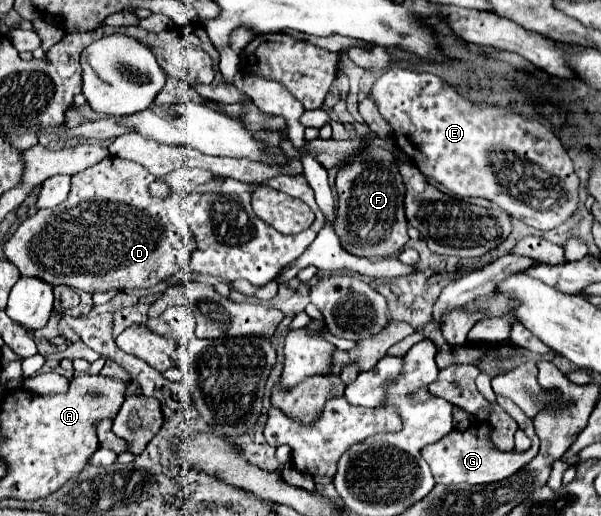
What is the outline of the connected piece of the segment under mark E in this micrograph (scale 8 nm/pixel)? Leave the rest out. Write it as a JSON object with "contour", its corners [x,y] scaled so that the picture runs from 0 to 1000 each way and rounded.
{"contour":[[[661,128],[621,163],[617,182],[657,248],[661,283],[671,279],[691,322],[754,376],[817,388],[894,446],[927,442],[960,407],[963,345],[937,279],[910,244],[850,213],[787,202],[737,151]]]}

